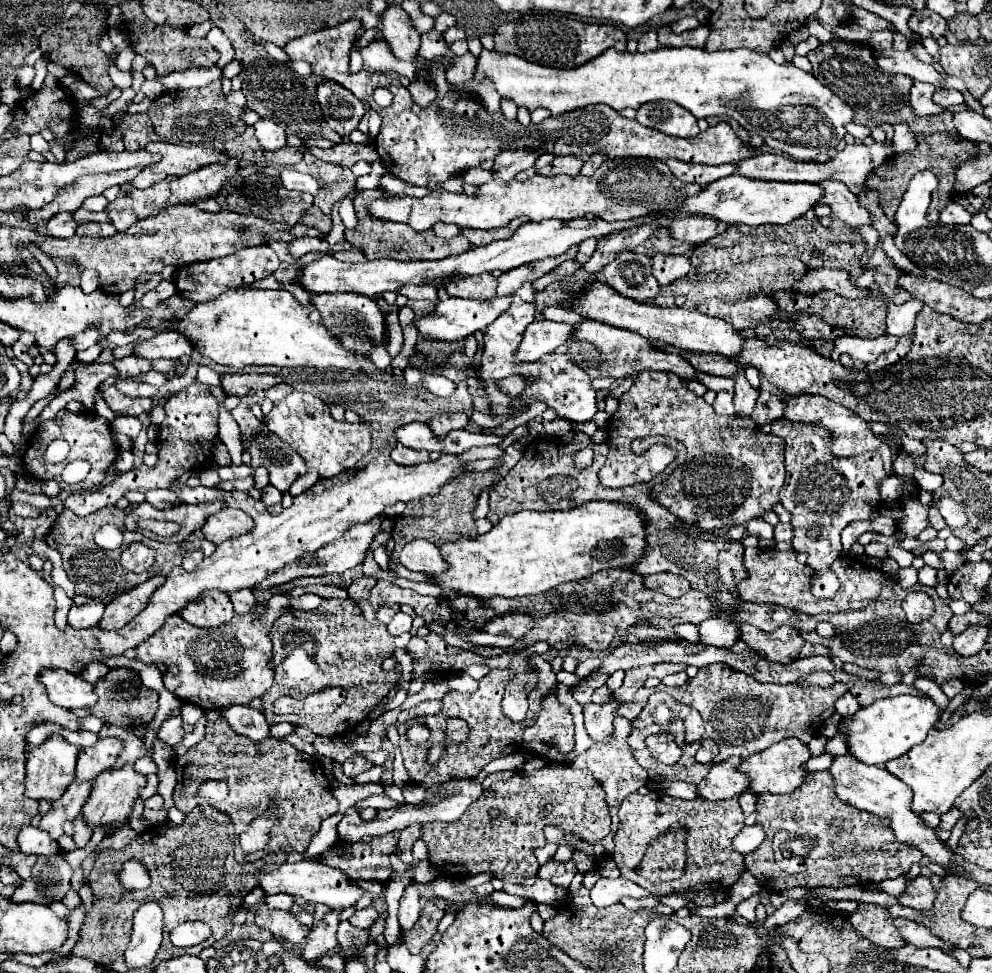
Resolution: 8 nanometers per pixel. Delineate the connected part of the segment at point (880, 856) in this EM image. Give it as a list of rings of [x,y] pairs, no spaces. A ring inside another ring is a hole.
[[[828,772],[808,774],[806,782],[802,782],[802,786],[798,786],[798,790],[794,790],[790,796],[788,794],[786,796],[760,794],[756,822],[764,828],[766,838],[754,852],[746,854],[744,864],[746,864],[746,870],[758,880],[758,884],[772,892],[782,892],[794,886],[840,888],[840,886],[858,886],[866,882],[878,884],[886,878],[898,878],[900,874],[908,872],[914,862],[922,858],[922,854],[918,854],[914,846],[906,846],[904,842],[898,842],[894,838],[894,832],[890,830],[886,818],[878,818],[876,814],[858,810],[850,804],[846,806],[846,803],[838,799],[838,796],[834,794],[832,776]],[[834,810],[844,810],[844,818],[834,818],[832,814]],[[866,826],[870,828],[870,844],[862,844],[864,840],[858,838],[858,832],[866,830]],[[778,830],[790,830],[798,838],[802,838],[806,846],[806,872],[804,874],[786,876],[778,870],[776,862],[772,862],[772,838]]]

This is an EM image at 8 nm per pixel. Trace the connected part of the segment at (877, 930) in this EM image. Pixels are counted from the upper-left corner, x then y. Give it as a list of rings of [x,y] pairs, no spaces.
[[[860,904],[858,910],[850,916],[850,922],[856,932],[860,932],[864,938],[872,940],[878,946],[884,946],[884,948],[906,946],[904,938],[894,928],[894,918],[884,906]]]

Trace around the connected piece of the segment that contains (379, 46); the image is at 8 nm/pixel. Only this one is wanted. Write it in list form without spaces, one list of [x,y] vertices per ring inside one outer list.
[[[372,42],[368,48],[362,48],[362,58],[364,58],[364,66],[372,72],[396,72],[396,74],[402,74],[410,80],[414,80],[416,76],[416,66],[412,62],[402,62],[398,60],[390,46],[386,42]]]

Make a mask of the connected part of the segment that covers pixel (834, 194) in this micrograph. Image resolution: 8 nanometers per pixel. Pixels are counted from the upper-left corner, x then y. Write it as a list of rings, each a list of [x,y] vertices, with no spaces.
[[[826,180],[818,184],[824,188],[822,204],[828,204],[832,208],[832,214],[836,214],[840,220],[848,222],[854,228],[862,224],[872,224],[868,210],[858,204],[858,198],[842,182]]]

